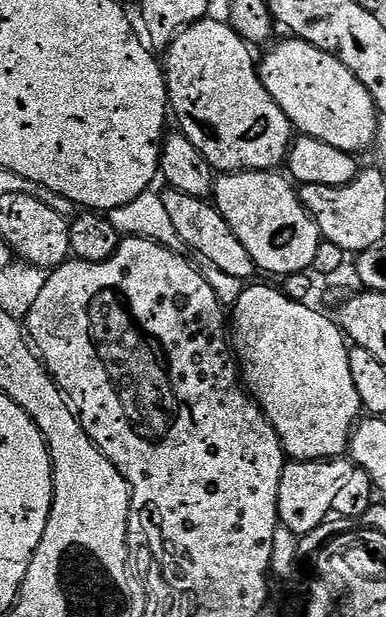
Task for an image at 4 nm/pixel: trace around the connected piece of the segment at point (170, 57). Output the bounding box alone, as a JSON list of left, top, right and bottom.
[164,17,296,173]

